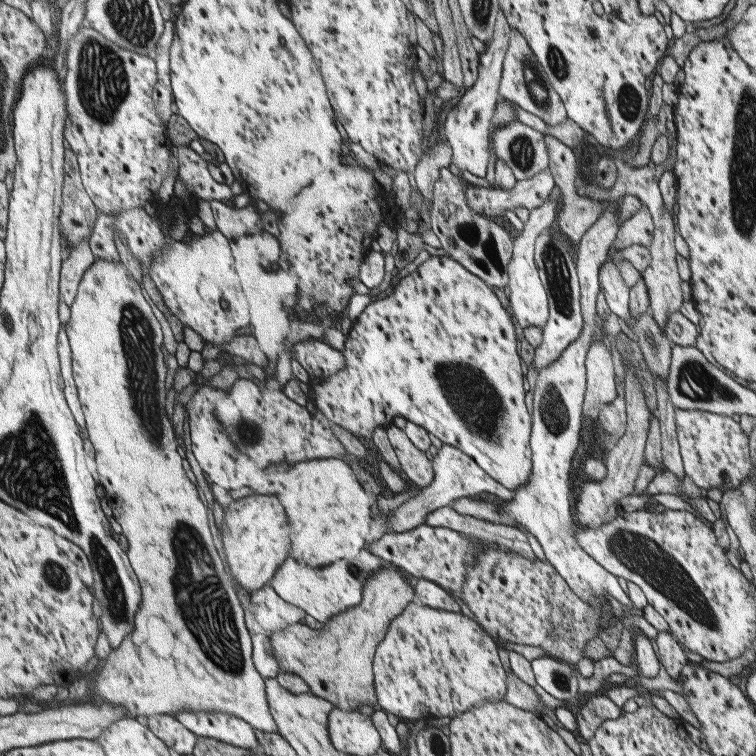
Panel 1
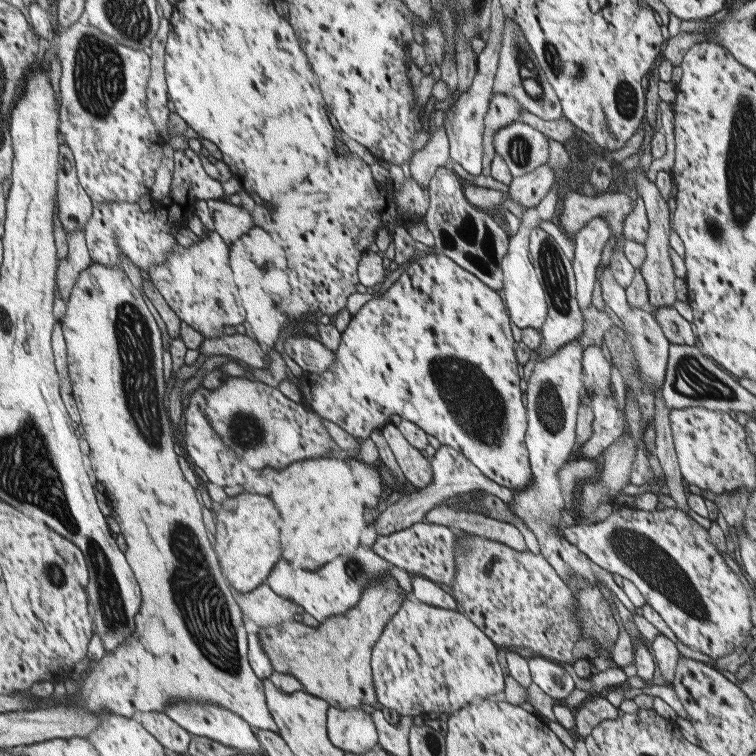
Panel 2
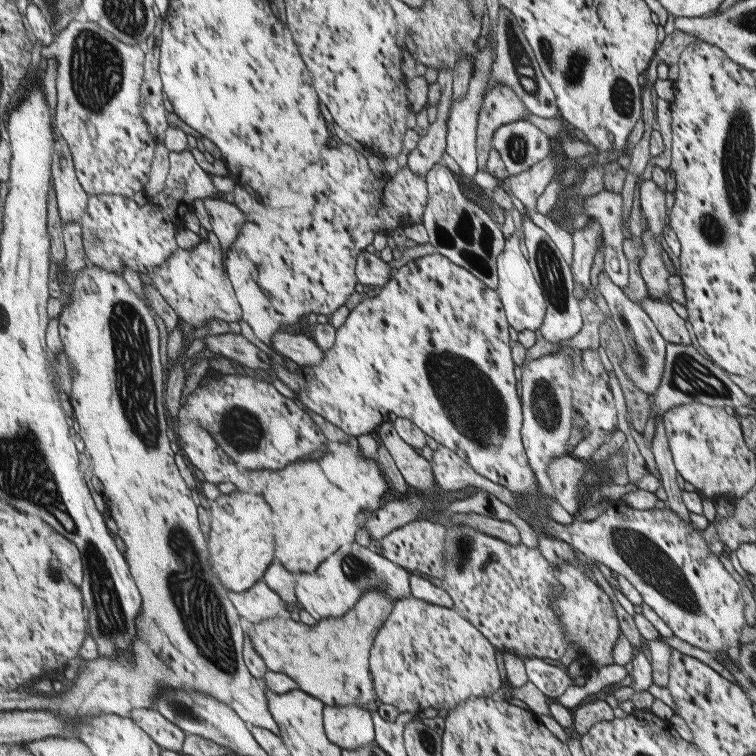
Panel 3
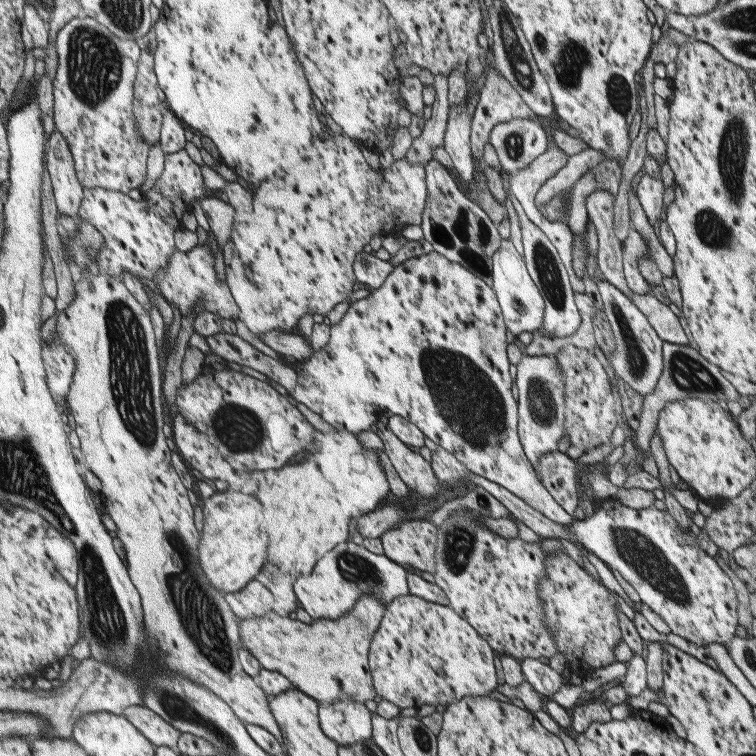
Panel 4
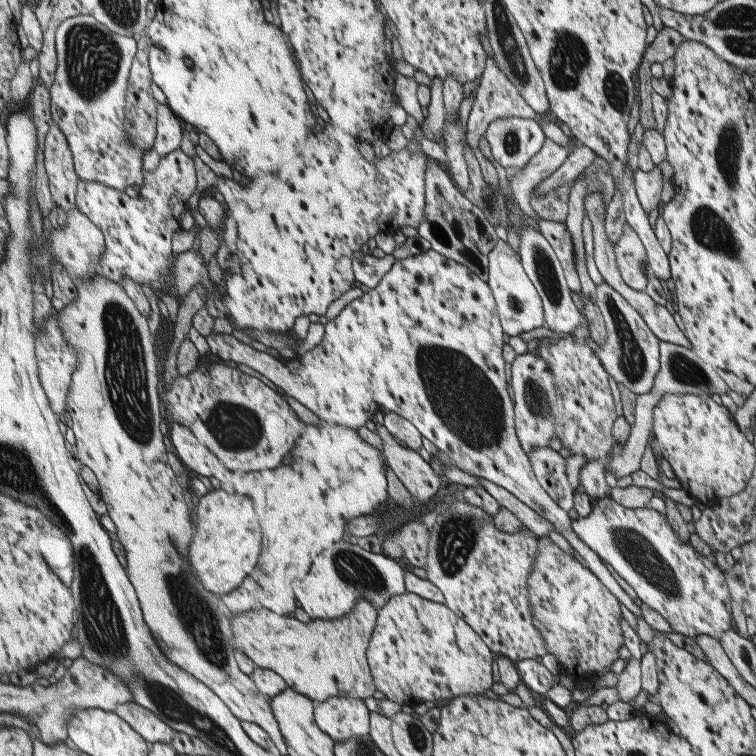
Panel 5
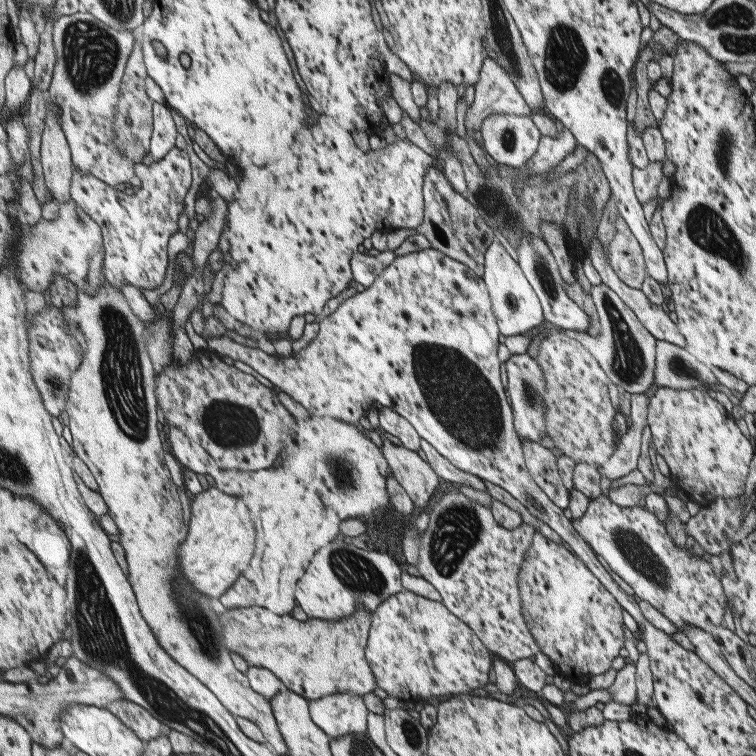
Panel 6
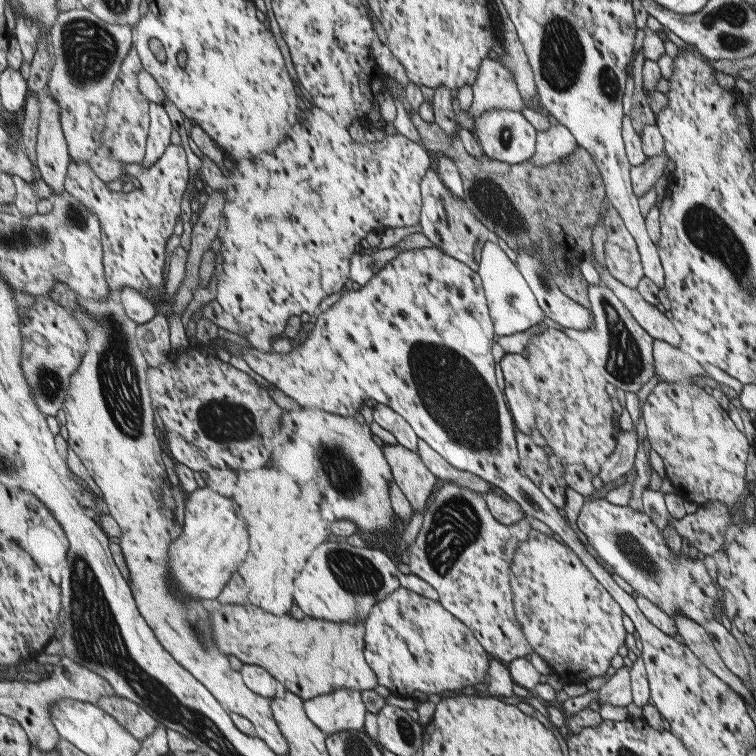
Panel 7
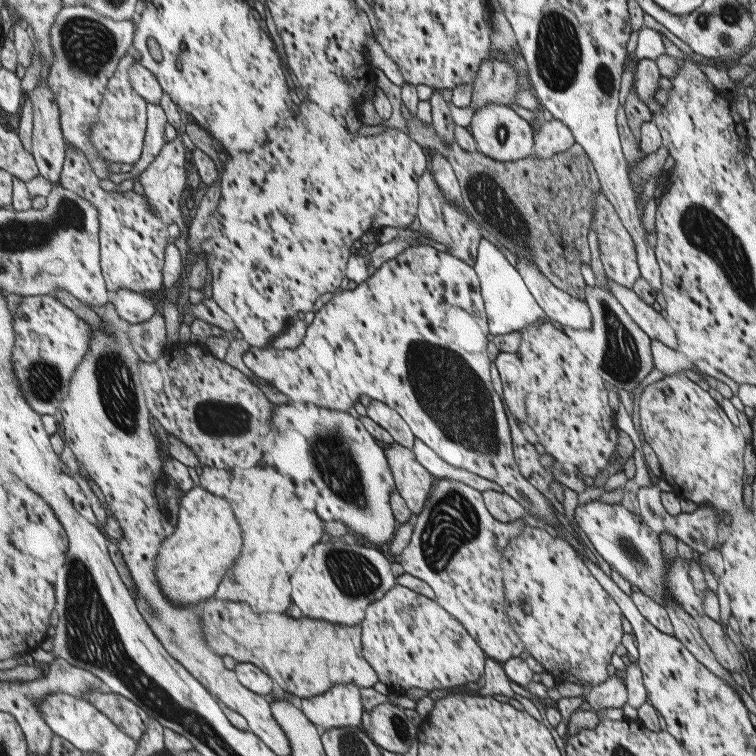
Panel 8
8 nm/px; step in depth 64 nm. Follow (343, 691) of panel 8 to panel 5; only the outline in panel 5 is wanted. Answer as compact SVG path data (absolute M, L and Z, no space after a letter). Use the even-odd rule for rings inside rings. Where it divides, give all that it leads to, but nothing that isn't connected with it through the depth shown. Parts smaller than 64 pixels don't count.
M332 696L323 702L313 703L315 721L331 740L349 740L355 736L363 736L370 730L367 708L357 697Z

